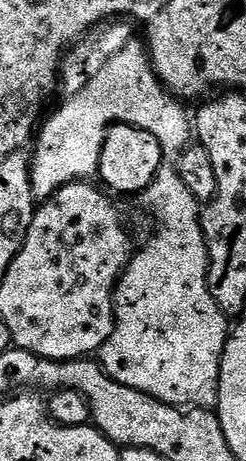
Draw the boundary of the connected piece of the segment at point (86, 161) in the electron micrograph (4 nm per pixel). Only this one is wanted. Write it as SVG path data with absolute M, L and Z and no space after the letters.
M115 20L110 24L103 24L94 32L88 33L86 37L75 43L73 49L62 59L61 62L61 94L63 90L63 103L56 108L55 114L51 114L42 123L41 129L38 131L37 137L33 142L33 153L31 154L31 191L35 194L36 199L46 200L61 189L65 184L70 182L78 182L80 180L91 180L99 173L99 157L101 156L102 146L106 142L107 130L115 123L121 125L135 125L137 128L151 132L153 136L160 141L161 152L163 153L164 164L156 174L156 178L145 191L147 198L147 206L155 213L155 218L159 221L159 231L156 232L155 238L151 238L143 247L136 249L131 255L131 262L127 265L127 269L119 278L119 282L115 285L115 327L109 336L109 340L105 340L105 344L99 350L97 361L103 367L103 371L113 380L117 380L117 384L125 384L125 388L137 388L141 392L145 392L149 396L153 396L157 400L161 400L170 406L181 406L184 408L211 408L218 403L219 400L219 373L221 372L221 360L223 359L223 349L229 337L229 319L226 314L221 312L221 308L217 308L217 304L213 300L213 296L209 292L209 284L207 283L207 241L203 235L203 224L201 221L201 203L193 196L193 192L189 192L189 188L181 180L179 175L179 167L175 165L183 157L183 151L193 142L193 122L189 117L187 110L182 101L176 98L155 74L155 67L152 66L149 57L149 51L145 45L144 39L139 38L127 26L128 23L123 20Z

